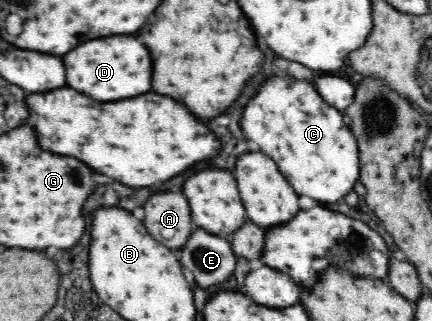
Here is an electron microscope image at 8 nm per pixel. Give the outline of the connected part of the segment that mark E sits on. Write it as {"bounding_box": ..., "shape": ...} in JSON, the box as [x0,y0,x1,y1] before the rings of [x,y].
{"bounding_box":[181,228,237,289],"shape":[[[203,228],[192,231],[188,243],[181,250],[182,265],[192,273],[195,285],[210,289],[227,282],[236,271],[237,260],[230,243],[212,237]]]}

